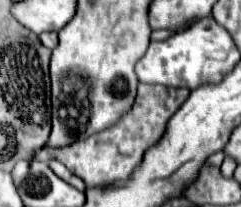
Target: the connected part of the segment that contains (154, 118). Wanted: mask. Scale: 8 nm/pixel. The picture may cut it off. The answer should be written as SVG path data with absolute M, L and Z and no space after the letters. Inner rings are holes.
M139 82L131 110L125 112L113 126L85 140L77 140L65 148L47 148L47 146L39 148L35 152L35 160L41 162L47 162L47 158L59 160L75 176L83 178L87 188L105 186L115 180L127 180L127 176L131 176L133 168L143 158L143 152L163 136L167 128L167 120L173 116L173 112L177 112L177 108L183 104L183 100L187 100L187 96L189 90L185 88L167 88L167 86L153 86Z

